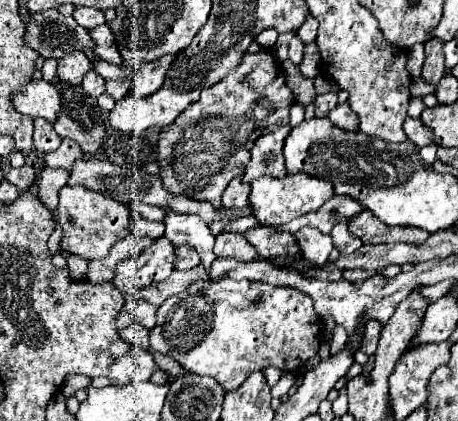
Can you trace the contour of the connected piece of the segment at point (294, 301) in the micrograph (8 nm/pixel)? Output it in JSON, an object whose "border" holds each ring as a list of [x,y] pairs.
{"border":[[[222,278],[222,280],[200,280],[200,282],[194,282],[192,286],[188,286],[182,294],[176,294],[172,298],[168,298],[160,308],[158,308],[158,326],[150,330],[150,344],[152,344],[152,350],[156,352],[162,352],[162,354],[168,354],[172,356],[182,368],[186,370],[192,370],[196,374],[206,374],[206,376],[214,376],[226,390],[236,390],[252,372],[256,370],[266,370],[268,366],[274,366],[278,368],[280,372],[284,370],[300,370],[310,358],[314,358],[318,354],[318,342],[322,342],[322,328],[320,328],[320,318],[316,318],[316,312],[314,312],[314,306],[312,306],[312,298],[296,288],[290,288],[290,286],[270,286],[270,284],[262,284],[262,282],[252,282],[252,280],[242,280],[242,282],[236,282],[236,280],[230,280],[230,278]]]}

